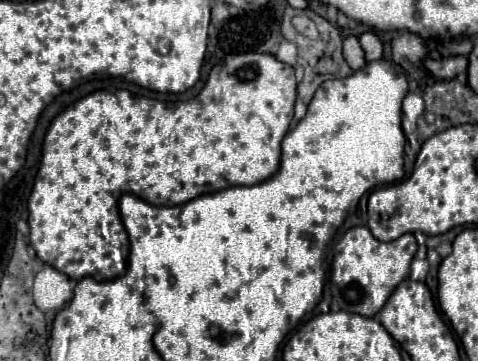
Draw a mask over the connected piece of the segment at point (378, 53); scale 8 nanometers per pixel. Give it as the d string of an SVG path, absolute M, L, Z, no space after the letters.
M373 30L363 32L363 34L359 36L359 42L361 42L361 46L363 46L363 50L365 50L365 58L367 58L369 62L379 60L379 58L383 56L383 42L381 42L381 38L379 38Z

